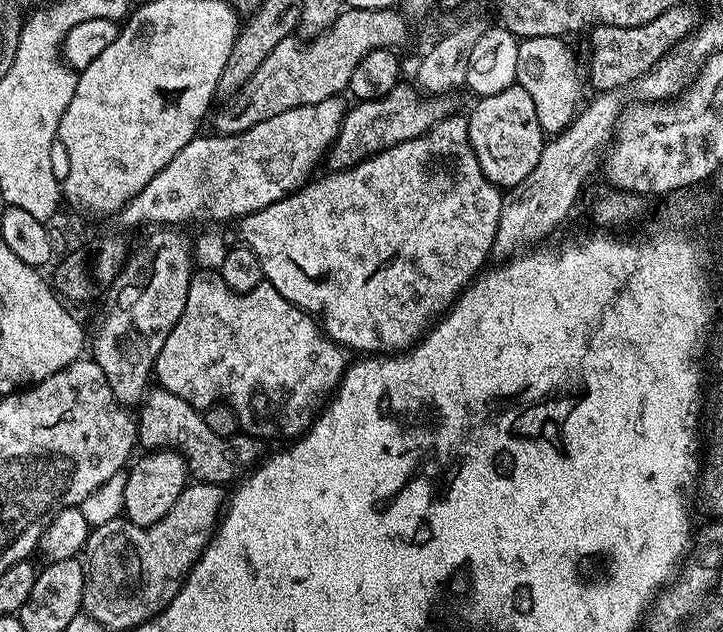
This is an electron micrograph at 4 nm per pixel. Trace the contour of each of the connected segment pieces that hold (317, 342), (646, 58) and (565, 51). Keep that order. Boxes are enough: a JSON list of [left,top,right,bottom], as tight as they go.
[[154,271,346,428],[586,13,678,91],[516,35,582,136]]

